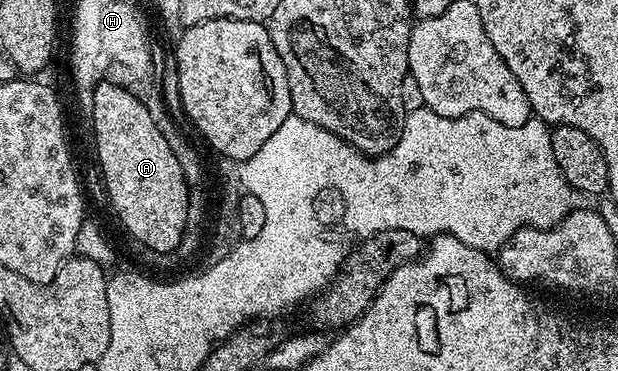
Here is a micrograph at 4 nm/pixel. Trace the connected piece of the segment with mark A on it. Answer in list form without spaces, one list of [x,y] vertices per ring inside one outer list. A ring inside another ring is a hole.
[[[98,85],[90,96],[92,102],[92,135],[96,138],[96,159],[100,162],[100,171],[104,174],[104,187],[108,190],[108,199],[120,218],[120,223],[141,243],[152,251],[172,253],[179,243],[186,239],[184,226],[188,223],[188,196],[190,190],[174,157],[174,149],[164,145],[160,131],[148,119],[148,111],[140,107],[140,102],[116,87]]]

